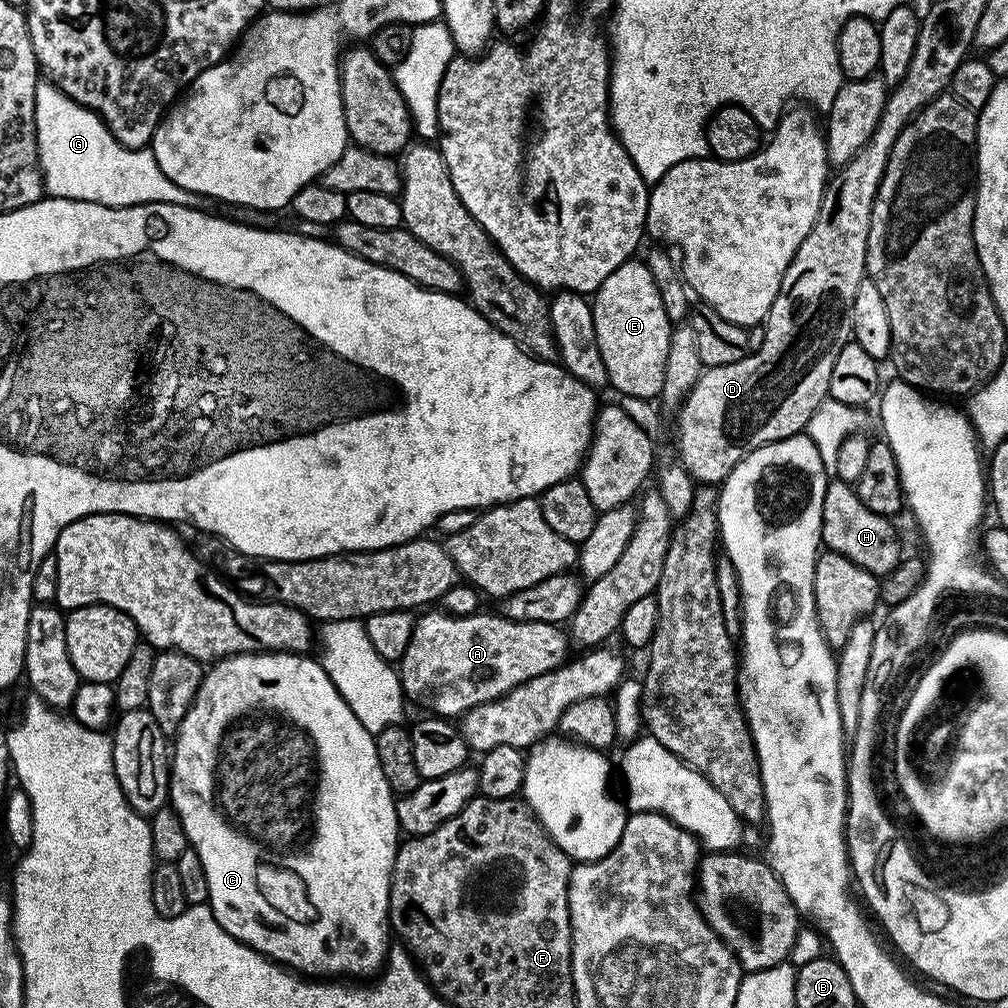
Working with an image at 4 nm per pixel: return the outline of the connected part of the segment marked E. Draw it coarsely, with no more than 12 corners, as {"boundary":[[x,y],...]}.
{"boundary":[[643,259],[590,303],[608,384],[659,397],[674,324]]}

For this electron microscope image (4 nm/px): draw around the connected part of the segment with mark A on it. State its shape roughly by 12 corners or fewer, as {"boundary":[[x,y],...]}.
{"boundary":[[424,610],[411,703],[460,718],[569,659],[561,625]]}

